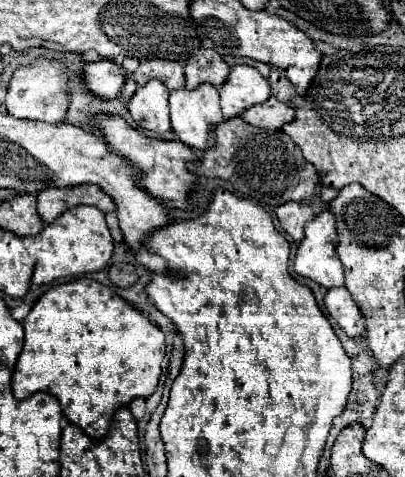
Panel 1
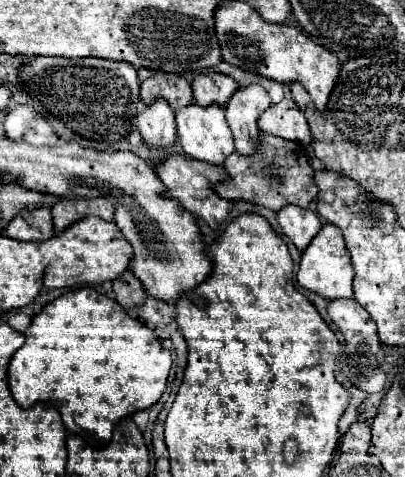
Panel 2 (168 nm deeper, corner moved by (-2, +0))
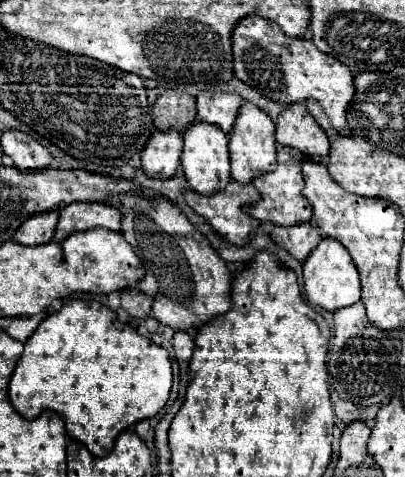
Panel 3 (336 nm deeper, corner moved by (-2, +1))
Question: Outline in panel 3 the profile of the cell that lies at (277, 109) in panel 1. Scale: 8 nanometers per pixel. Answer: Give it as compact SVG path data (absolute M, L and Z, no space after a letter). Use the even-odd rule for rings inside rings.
M306 104L288 106L276 120L276 140L280 146L290 146L306 156L326 158L330 142L320 124L310 116Z

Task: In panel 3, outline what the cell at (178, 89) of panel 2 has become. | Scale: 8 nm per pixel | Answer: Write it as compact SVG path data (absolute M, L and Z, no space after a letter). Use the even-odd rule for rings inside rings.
M166 90L156 100L152 112L154 112L154 126L158 130L184 132L190 124L196 122L196 100L194 96L182 90Z

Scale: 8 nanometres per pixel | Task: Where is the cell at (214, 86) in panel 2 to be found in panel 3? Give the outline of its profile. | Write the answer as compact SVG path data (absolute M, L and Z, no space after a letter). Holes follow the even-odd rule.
M200 92L196 98L198 120L218 126L224 134L230 134L242 106L242 98L222 92Z

